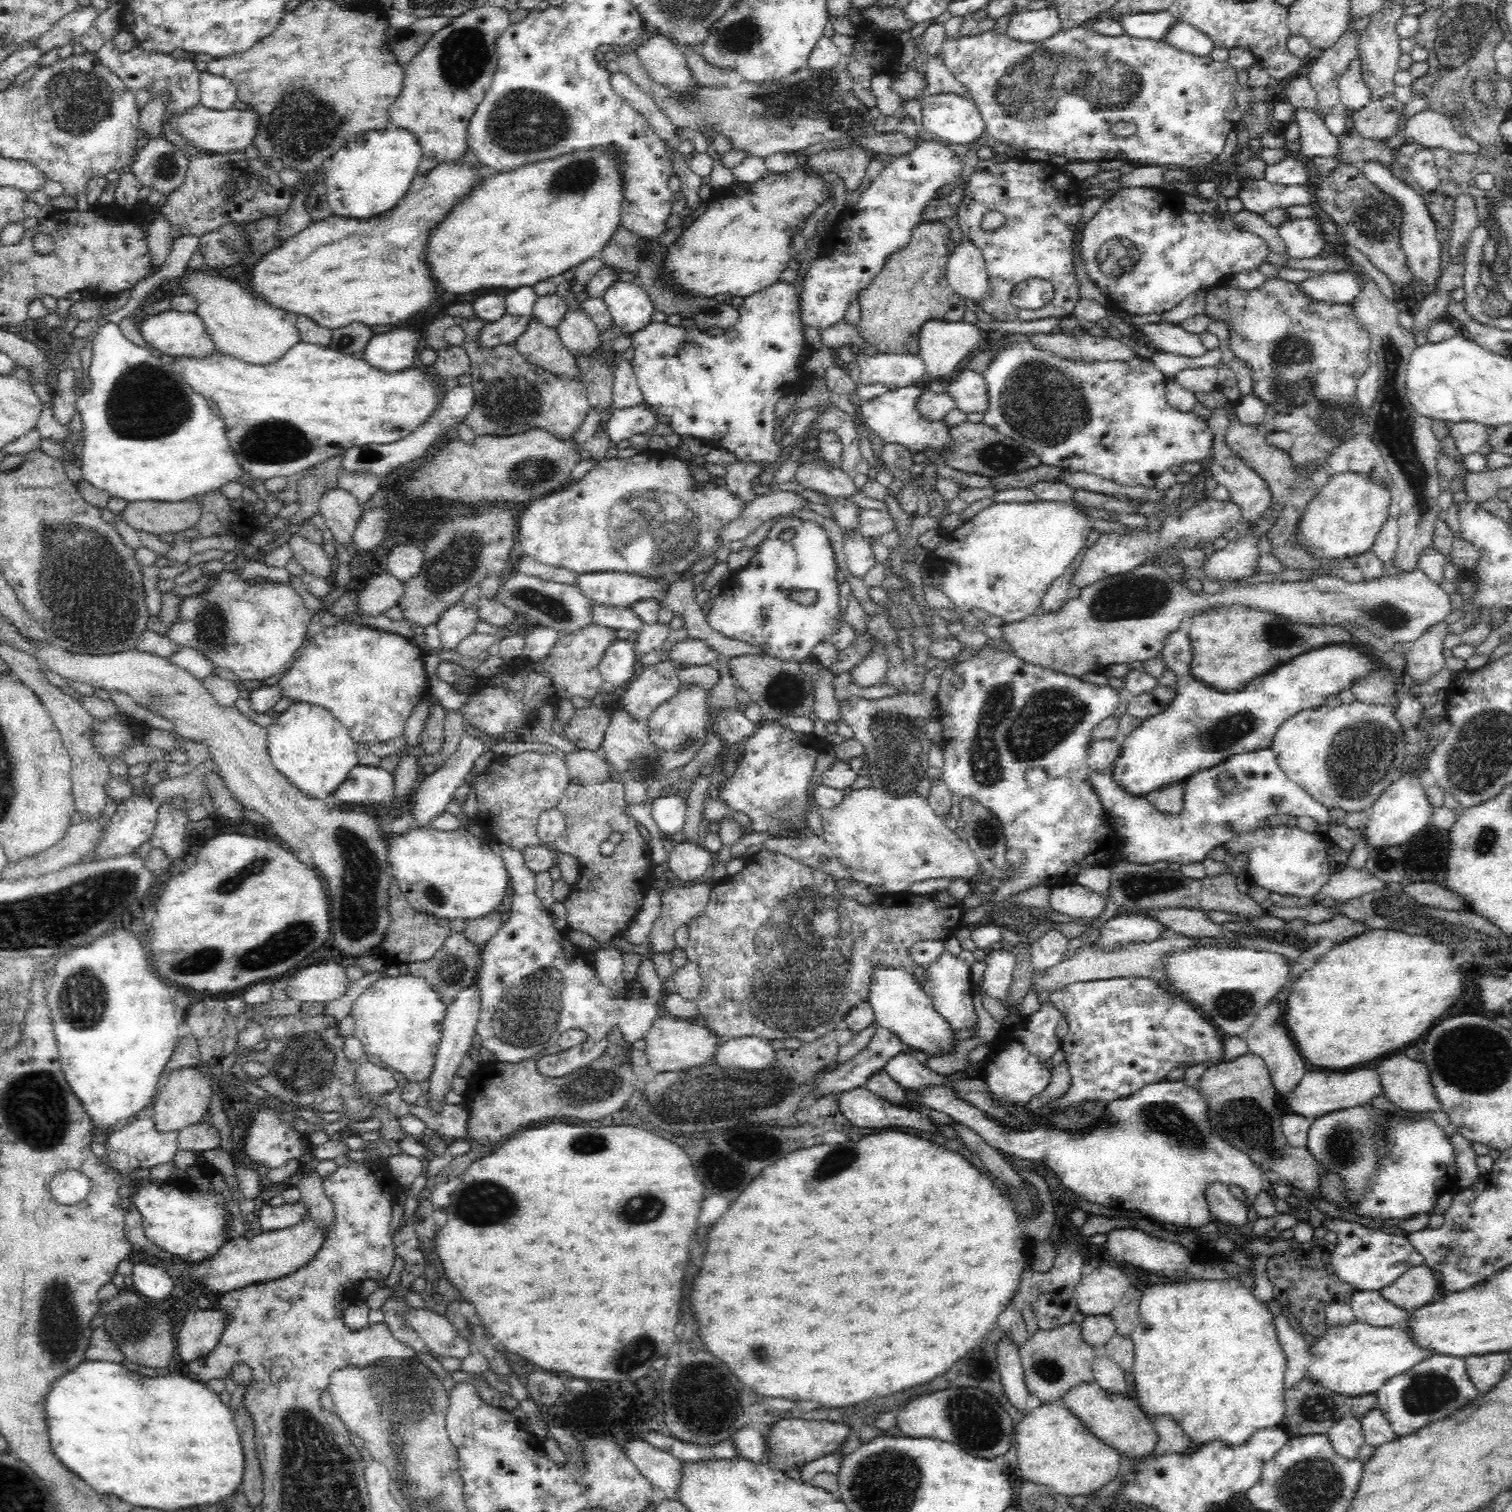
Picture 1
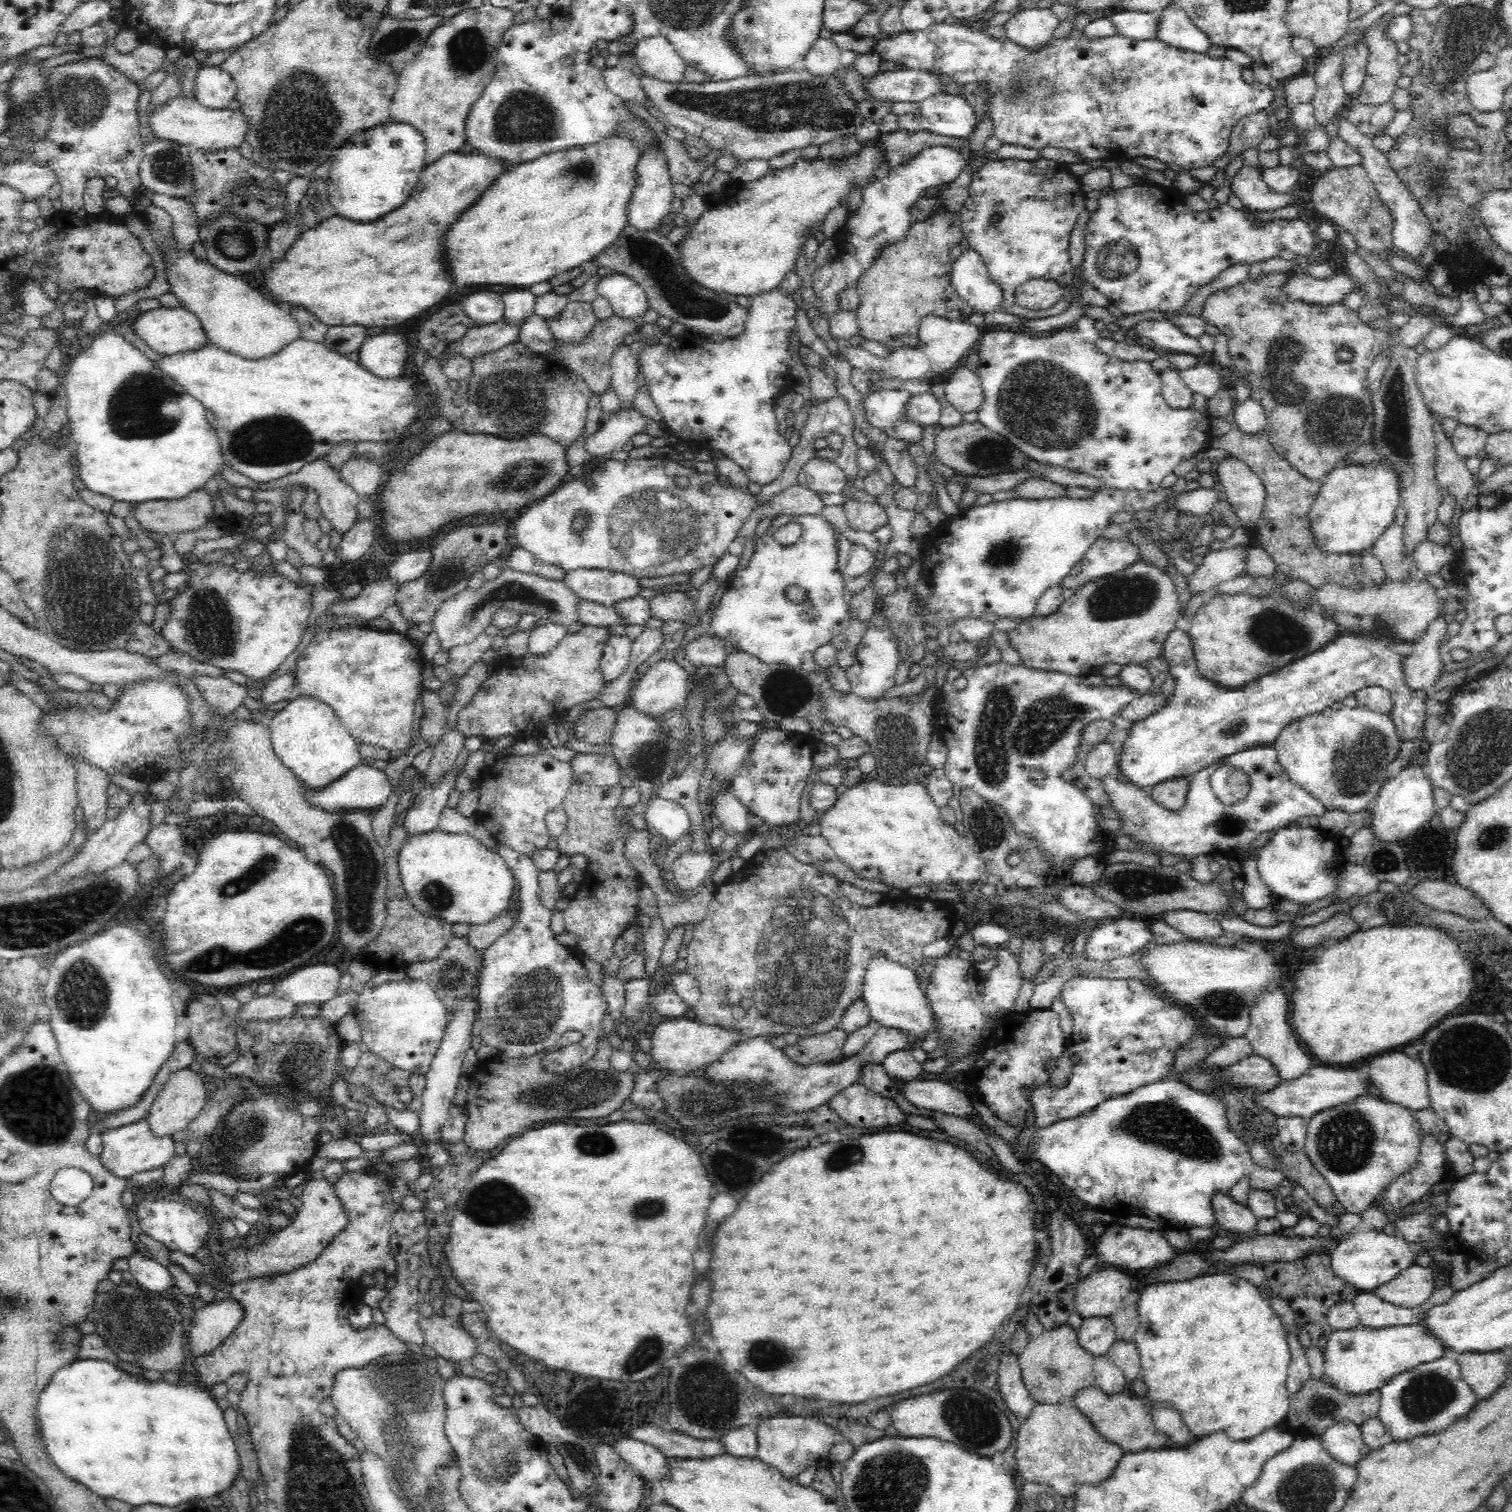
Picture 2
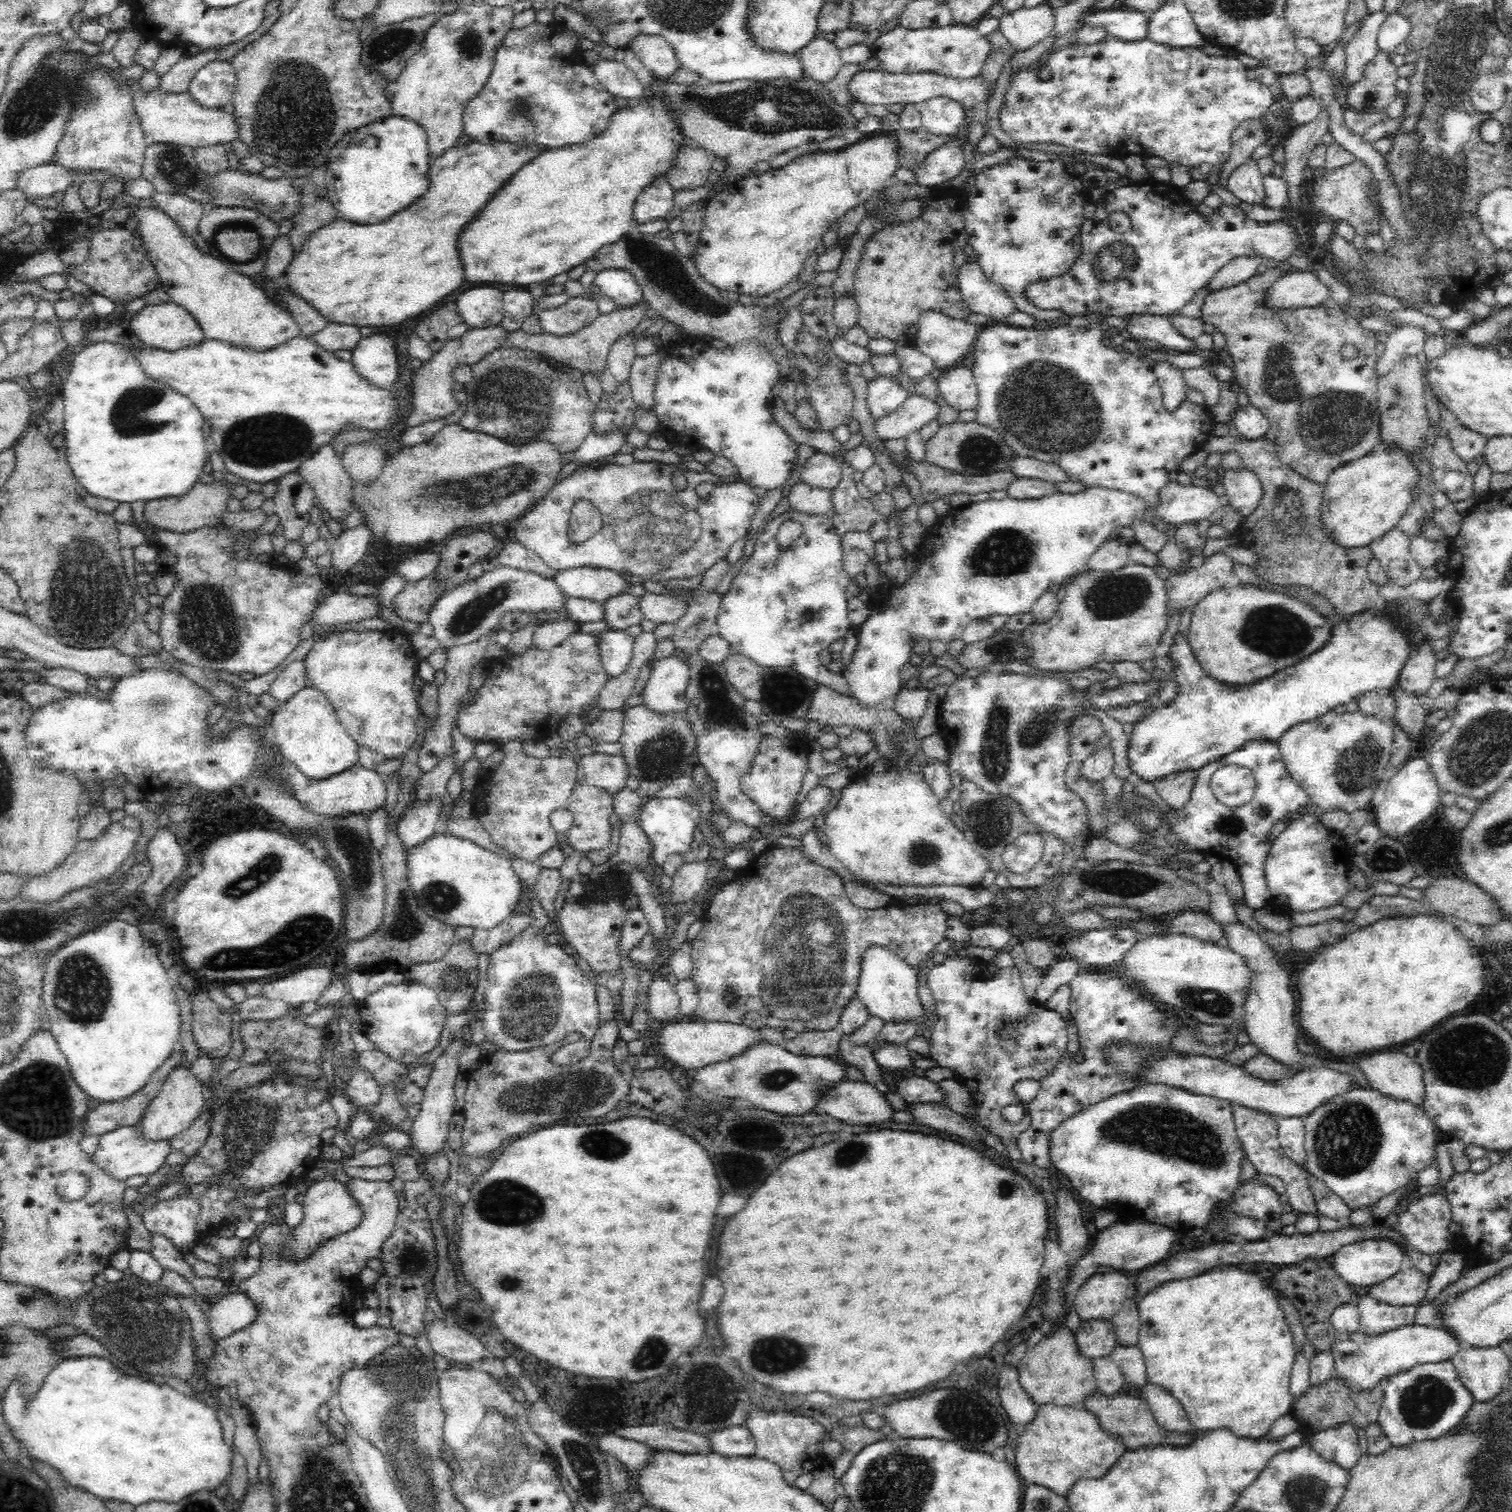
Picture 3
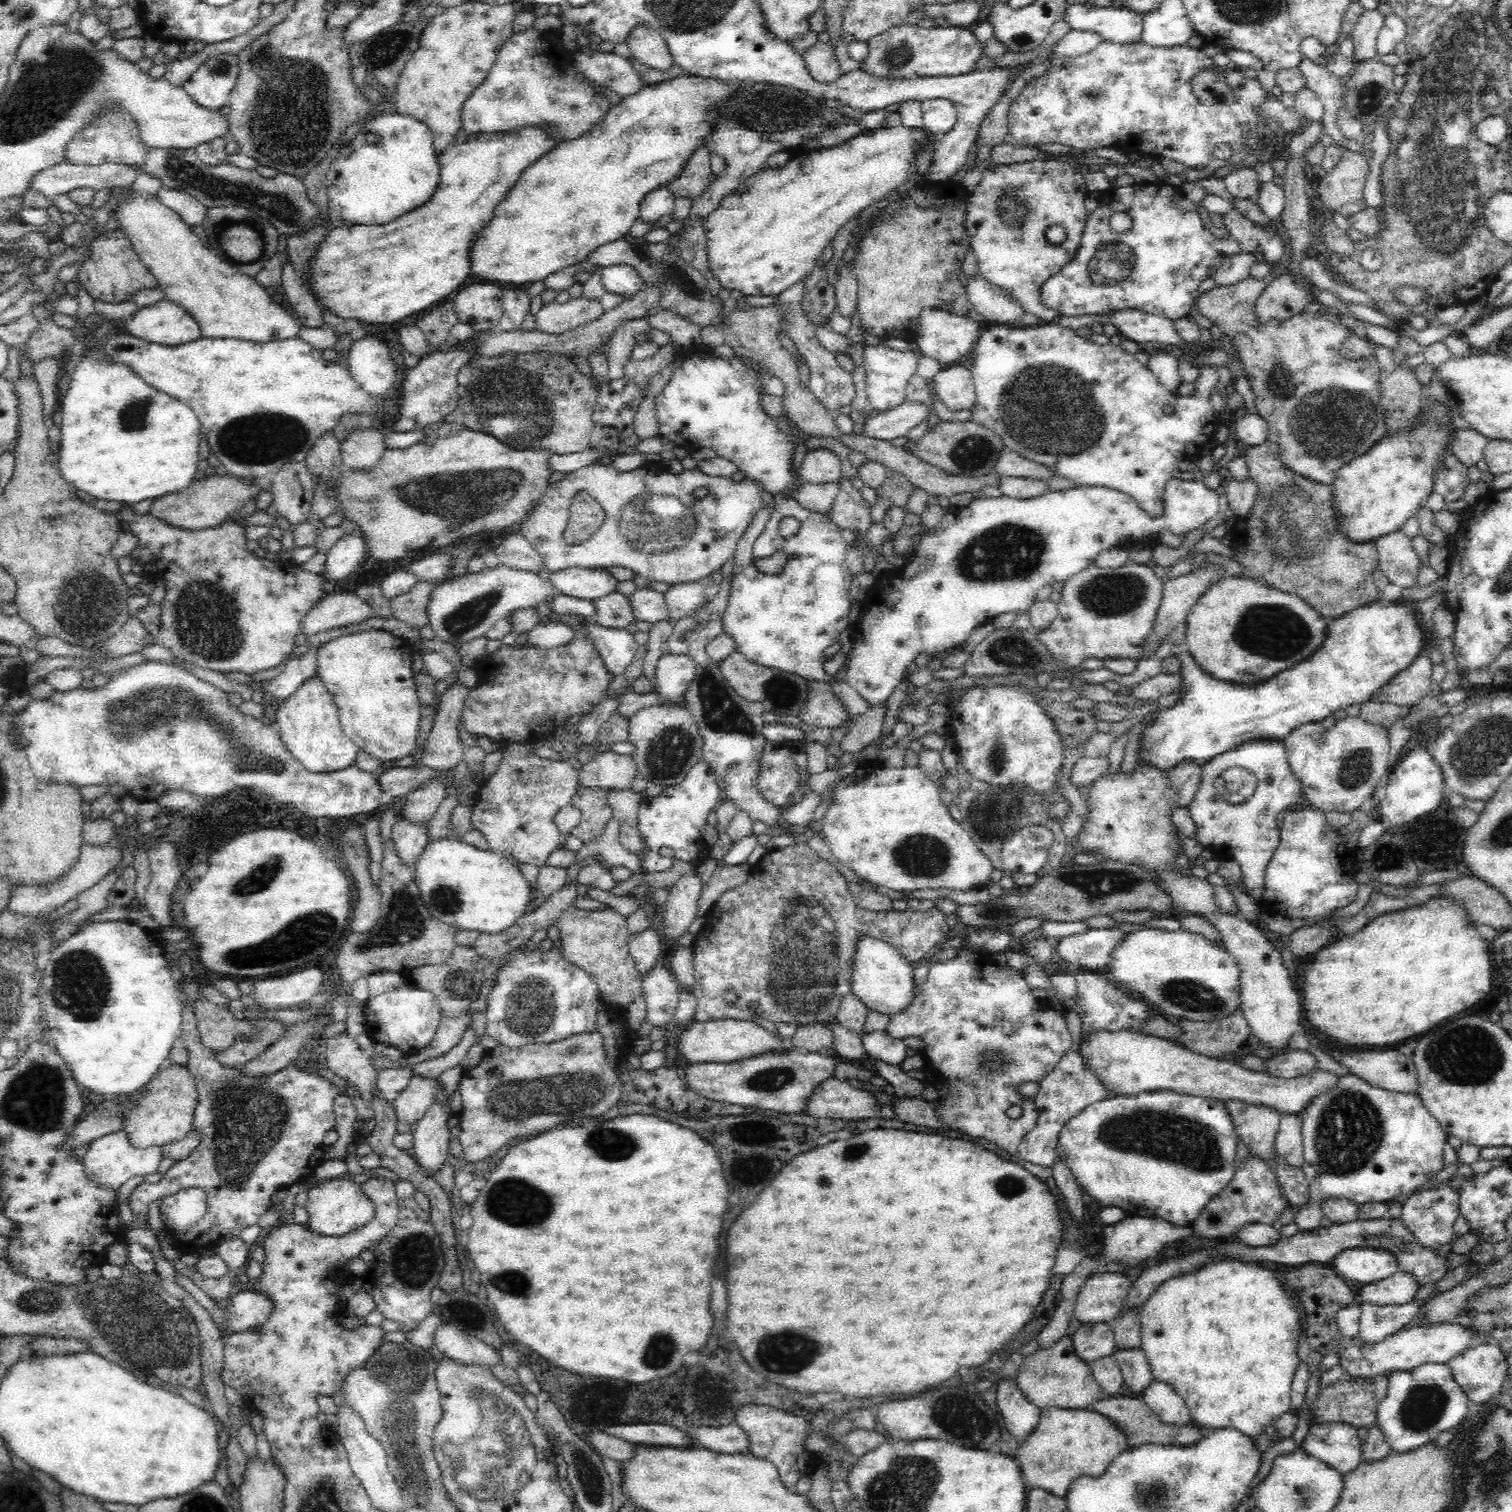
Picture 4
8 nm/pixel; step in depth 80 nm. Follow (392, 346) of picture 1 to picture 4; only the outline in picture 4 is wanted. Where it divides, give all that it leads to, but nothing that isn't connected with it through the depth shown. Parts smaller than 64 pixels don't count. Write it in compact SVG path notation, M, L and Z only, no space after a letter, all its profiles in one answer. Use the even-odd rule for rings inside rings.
M376 338L355 340L347 356L348 371L356 385L368 395L382 396L396 380L394 361L388 348Z

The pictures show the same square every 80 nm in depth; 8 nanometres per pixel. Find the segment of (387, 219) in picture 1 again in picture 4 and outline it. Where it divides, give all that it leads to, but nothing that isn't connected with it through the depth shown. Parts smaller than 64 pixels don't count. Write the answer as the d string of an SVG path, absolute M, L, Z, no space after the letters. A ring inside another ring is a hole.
M516 128L511 132L478 132L476 135L469 136L462 144L451 145L447 147L439 156L439 183L436 192L421 206L412 212L406 213L404 216L396 217L396 220L390 221L388 224L382 225L352 225L342 224L340 227L334 227L326 232L326 240L320 242L318 252L312 255L312 262L309 268L312 268L312 276L308 282L308 291L320 298L320 302L328 304L329 310L334 310L339 318L356 318L360 322L366 322L367 325L376 324L392 324L404 316L410 316L414 312L426 310L432 304L436 304L445 299L449 294L454 292L458 286L467 282L469 275L469 259L468 258L468 240L472 240L472 232L476 232L476 228L480 228L480 224L484 224L484 220L492 218L493 210L505 199L507 192L517 183L519 176L531 164L534 164L540 156L544 156L544 152L550 152L554 146L560 144L560 140L555 136L551 136L548 130L542 128Z

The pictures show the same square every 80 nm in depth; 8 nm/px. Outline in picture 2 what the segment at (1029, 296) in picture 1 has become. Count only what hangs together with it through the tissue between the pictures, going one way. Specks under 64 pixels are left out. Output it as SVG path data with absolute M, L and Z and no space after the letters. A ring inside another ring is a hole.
M1136 183L1103 194L1096 210L1084 225L1085 254L1080 273L1067 282L1052 279L1029 280L1016 288L1016 304L1030 310L1046 310L1064 299L1072 304L1080 298L1082 285L1090 284L1107 297L1107 306L1119 308L1124 316L1148 310L1171 313L1183 308L1199 288L1214 280L1224 268L1241 263L1253 265L1272 258L1282 259L1280 252L1283 249L1296 252L1300 254L1300 259L1306 259L1306 254L1310 254L1314 246L1318 246L1314 242L1310 226L1300 219L1256 221L1246 218L1243 209L1236 210L1228 203L1198 212L1191 210L1183 201L1184 195L1172 185L1165 187Z

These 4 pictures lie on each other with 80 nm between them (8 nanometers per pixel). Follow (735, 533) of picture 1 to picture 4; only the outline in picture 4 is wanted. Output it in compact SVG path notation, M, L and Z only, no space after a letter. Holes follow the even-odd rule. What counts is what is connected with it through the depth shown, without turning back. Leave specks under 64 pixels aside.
M840 480L836 483L820 485L806 483L792 496L796 498L796 501L800 501L802 507L810 511L827 514L840 492L840 483Z

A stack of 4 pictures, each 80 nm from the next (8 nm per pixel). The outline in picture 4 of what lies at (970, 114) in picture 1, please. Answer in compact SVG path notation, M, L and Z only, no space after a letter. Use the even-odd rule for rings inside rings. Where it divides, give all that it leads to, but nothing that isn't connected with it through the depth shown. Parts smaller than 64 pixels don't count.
M945 98L923 100L921 106L925 130L937 136L950 131L958 120L954 104Z

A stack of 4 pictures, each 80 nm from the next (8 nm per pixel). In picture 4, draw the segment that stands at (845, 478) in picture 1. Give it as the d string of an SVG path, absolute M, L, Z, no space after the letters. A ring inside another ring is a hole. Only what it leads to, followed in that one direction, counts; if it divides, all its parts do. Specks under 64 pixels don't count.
M820 448L808 450L802 462L800 473L802 479L810 485L839 482L842 464L838 454Z

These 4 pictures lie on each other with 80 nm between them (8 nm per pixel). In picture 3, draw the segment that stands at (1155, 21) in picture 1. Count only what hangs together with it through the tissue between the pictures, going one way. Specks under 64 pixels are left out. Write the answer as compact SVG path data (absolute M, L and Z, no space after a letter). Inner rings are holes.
M1119 5L1111 9L1097 9L1095 12L1087 13L1079 19L1079 21L1083 22L1082 26L1102 28L1107 33L1107 36L1112 36L1113 38L1127 42L1137 42L1138 40L1147 38L1149 14L1126 9Z

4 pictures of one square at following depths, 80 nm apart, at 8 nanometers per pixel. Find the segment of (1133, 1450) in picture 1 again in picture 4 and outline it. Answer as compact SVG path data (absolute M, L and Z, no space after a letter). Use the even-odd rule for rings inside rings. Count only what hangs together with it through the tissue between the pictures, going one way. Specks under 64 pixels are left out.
M1115 1396L1111 1399L1096 1401L1092 1406L1093 1411L1102 1414L1106 1419L1112 1421L1120 1431L1124 1431L1124 1436L1128 1439L1130 1448L1146 1444L1195 1445L1203 1438L1201 1430L1196 1426L1162 1423L1160 1417L1150 1411L1150 1408L1142 1399Z

